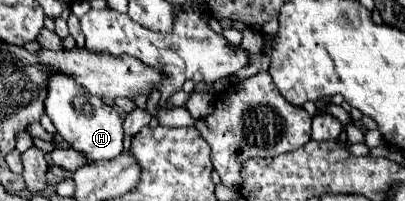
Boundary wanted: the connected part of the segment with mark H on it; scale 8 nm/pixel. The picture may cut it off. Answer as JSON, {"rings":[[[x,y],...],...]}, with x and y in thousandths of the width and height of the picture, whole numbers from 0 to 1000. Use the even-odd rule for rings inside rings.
{"rings":[[[148,353],[119,363],[119,473],[114,473],[114,572],[133,602],[143,672],[178,721],[178,741],[193,741],[212,761],[227,801],[252,791],[281,791],[301,761],[301,592],[286,562],[281,532],[257,512],[252,493],[222,473],[207,433],[193,433],[183,413],[178,373],[153,373]]]}

